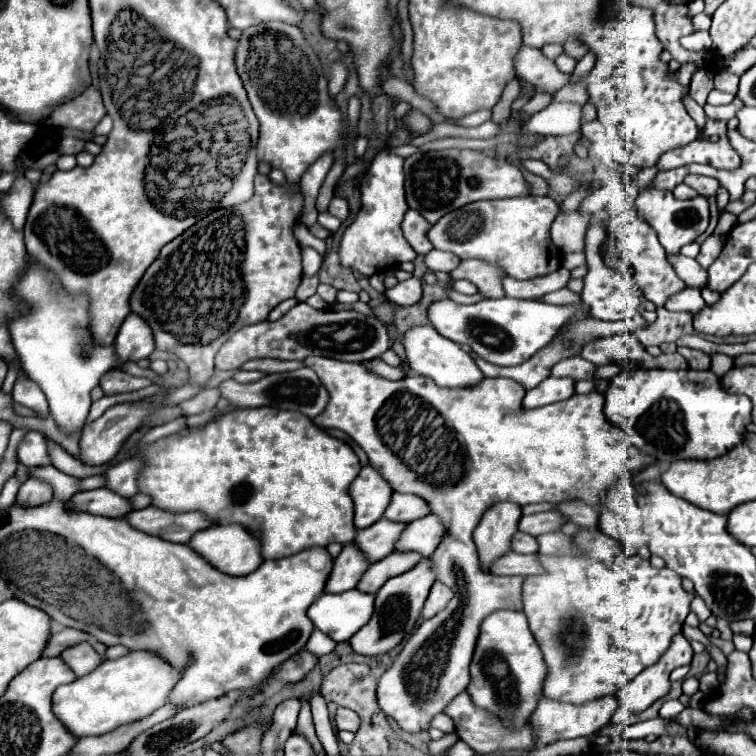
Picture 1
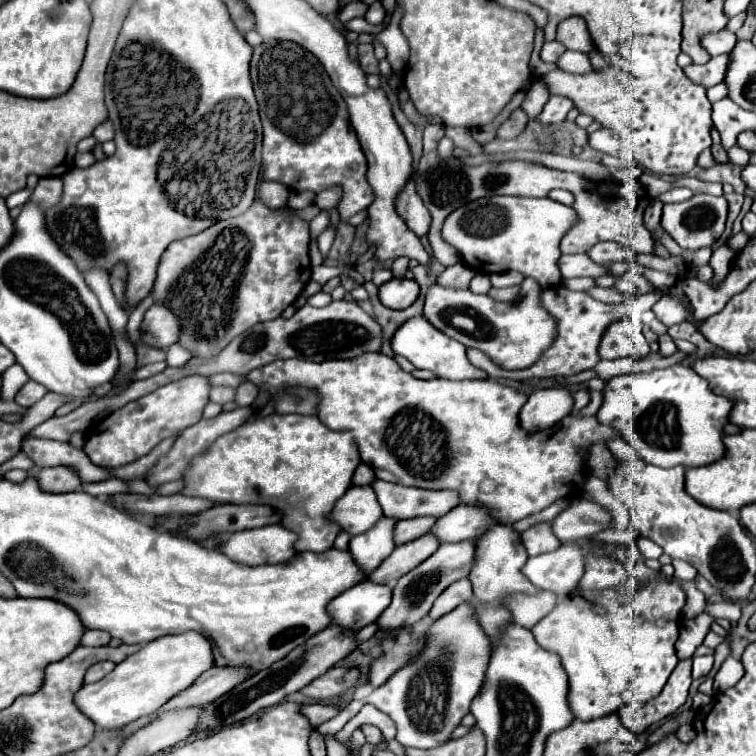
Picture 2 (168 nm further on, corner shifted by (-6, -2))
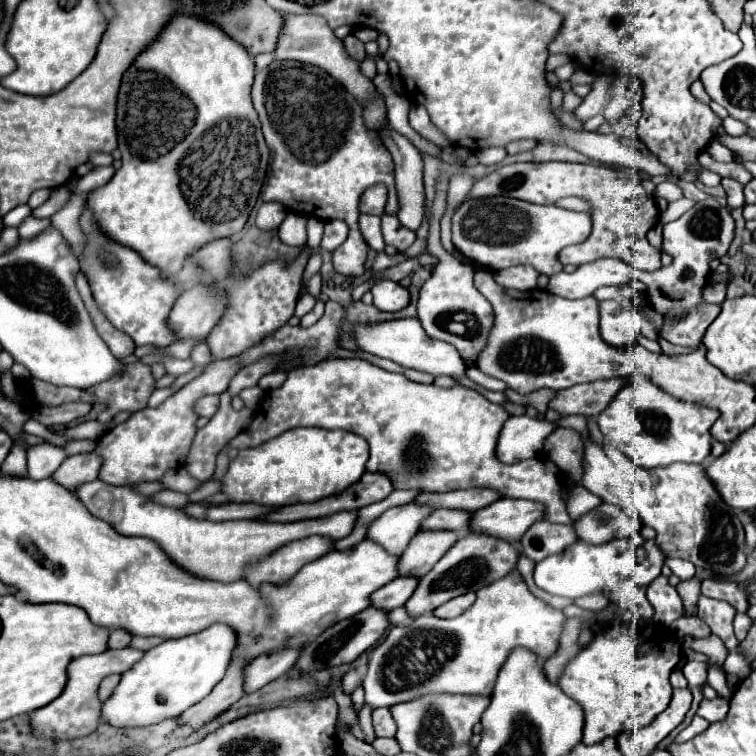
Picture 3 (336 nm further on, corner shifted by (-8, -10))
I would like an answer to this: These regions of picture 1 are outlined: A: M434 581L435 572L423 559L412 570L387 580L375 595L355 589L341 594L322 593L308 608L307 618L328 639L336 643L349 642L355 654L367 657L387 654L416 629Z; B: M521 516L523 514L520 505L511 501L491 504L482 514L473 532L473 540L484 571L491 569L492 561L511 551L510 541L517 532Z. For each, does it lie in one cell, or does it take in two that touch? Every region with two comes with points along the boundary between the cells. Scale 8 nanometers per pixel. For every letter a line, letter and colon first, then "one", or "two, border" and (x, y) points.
A: two, border (375, 595), (372, 601), (373, 611), (369, 619), (349, 641)
B: one

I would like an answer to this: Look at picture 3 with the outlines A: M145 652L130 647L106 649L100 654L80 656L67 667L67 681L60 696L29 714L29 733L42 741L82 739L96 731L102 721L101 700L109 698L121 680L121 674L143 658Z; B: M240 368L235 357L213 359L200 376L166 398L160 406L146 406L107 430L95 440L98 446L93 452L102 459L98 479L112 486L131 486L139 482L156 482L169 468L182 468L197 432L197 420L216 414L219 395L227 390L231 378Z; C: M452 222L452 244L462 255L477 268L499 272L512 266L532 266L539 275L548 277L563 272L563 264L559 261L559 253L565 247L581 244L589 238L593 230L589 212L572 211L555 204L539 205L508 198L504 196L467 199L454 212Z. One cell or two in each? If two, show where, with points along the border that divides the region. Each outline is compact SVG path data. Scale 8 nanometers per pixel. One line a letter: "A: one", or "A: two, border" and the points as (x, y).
A: two, border (120, 674), (109, 673), (99, 683), (96, 692), (100, 700)
B: two, border (218, 395), (204, 395), (194, 405), (194, 410), (199, 416)
C: one

